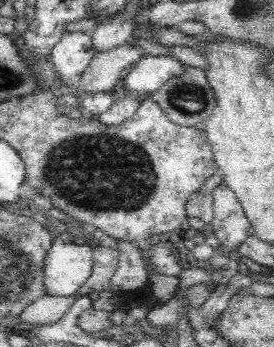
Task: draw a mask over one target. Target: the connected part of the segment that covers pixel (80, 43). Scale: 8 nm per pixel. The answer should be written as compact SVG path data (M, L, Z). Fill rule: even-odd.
M79 28L62 33L61 40L52 49L48 60L60 76L64 89L70 89L96 53L92 33Z

